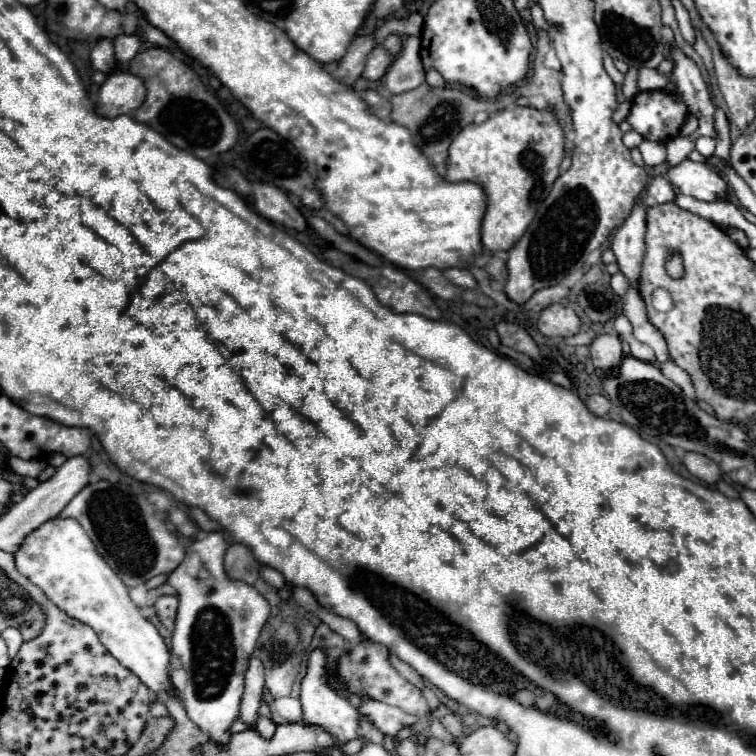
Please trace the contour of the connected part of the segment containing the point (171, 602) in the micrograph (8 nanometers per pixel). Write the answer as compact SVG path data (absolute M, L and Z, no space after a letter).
M162 596L156 600L156 610L158 610L158 618L160 622L172 630L174 628L174 618L176 618L176 610L178 610L178 598L176 596Z

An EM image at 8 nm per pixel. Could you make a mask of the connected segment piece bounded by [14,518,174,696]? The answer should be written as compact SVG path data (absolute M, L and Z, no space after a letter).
M54 518L44 522L26 536L14 554L14 560L20 574L36 584L58 608L88 624L98 634L106 650L122 666L132 670L148 690L160 696L172 692L170 652L160 632L142 616L140 608L134 606L128 596L128 586L114 574L114 570L110 570L76 520Z

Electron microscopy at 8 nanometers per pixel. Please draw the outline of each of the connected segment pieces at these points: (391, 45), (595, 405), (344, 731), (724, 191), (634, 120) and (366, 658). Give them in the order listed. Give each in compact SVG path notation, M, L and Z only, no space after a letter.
M390 34L390 36L384 40L384 48L386 48L392 56L396 56L396 54L402 50L402 44L404 44L404 40L402 40L398 34Z
M592 394L592 396L586 398L586 406L588 406L588 410L590 410L592 414L604 418L604 416L608 416L612 402L610 402L606 396L602 396L602 394Z
M318 646L310 652L308 658L308 670L302 680L300 688L300 702L304 708L304 722L306 724L318 724L330 734L334 734L338 740L346 742L358 736L358 708L350 704L348 698L340 696L332 686L328 686L328 670L326 670L326 648Z
M684 160L668 170L668 180L680 188L682 194L704 202L716 202L728 196L728 182L710 166Z
M652 90L638 92L634 96L628 124L646 140L666 144L680 134L686 116L686 104L682 102L682 98L678 98L678 94Z
M364 640L360 642L350 654L346 654L340 664L338 664L338 674L340 678L348 684L350 692L362 692L364 696L372 698L372 700L380 700L380 702L386 702L386 704L392 704L392 706L398 706L402 708L404 712L410 712L410 714L418 714L418 716L426 716L430 712L430 706L428 702L422 698L420 690L410 684L406 678L402 678L394 668L392 664L388 662L388 650L382 646L382 644L374 644L370 640Z

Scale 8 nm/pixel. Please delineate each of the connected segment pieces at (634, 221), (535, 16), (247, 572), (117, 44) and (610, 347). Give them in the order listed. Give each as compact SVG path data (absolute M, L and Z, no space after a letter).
M636 200L632 212L622 222L612 238L612 252L620 266L620 272L628 278L630 286L638 290L638 274L642 270L642 258L646 256L644 232L646 232L646 208Z
M534 4L534 6L530 6L528 10L530 10L530 16L532 16L532 24L534 24L536 28L542 28L542 30L552 30L552 32L554 32L554 28L546 24L544 14L542 14L542 8L540 8L540 6L536 6L536 4Z
M238 542L228 546L224 566L230 578L242 580L246 584L254 584L260 578L260 568L262 568L262 564L252 556L252 552Z
M118 36L112 40L114 42L114 50L116 50L116 58L118 58L118 64L130 64L130 60L136 56L138 48L140 48L140 42L136 36Z
M600 334L594 338L590 344L590 354L592 362L598 370L606 374L606 370L618 370L624 352L622 352L622 342L616 334Z

